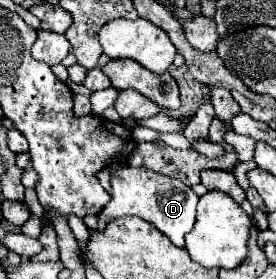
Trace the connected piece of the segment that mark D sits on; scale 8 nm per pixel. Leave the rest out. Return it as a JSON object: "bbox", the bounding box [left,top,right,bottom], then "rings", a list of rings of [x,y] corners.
{"bbox":[99,166,199,248],"rings":[[[125,166],[117,172],[113,172],[111,176],[111,200],[109,204],[99,212],[99,228],[105,228],[111,220],[119,218],[119,216],[139,216],[143,220],[147,220],[149,224],[153,224],[157,230],[161,230],[177,248],[185,248],[185,234],[193,230],[195,224],[195,210],[197,210],[197,202],[199,196],[185,186],[181,180],[165,176],[165,174],[157,174],[149,168],[131,168]]]}

